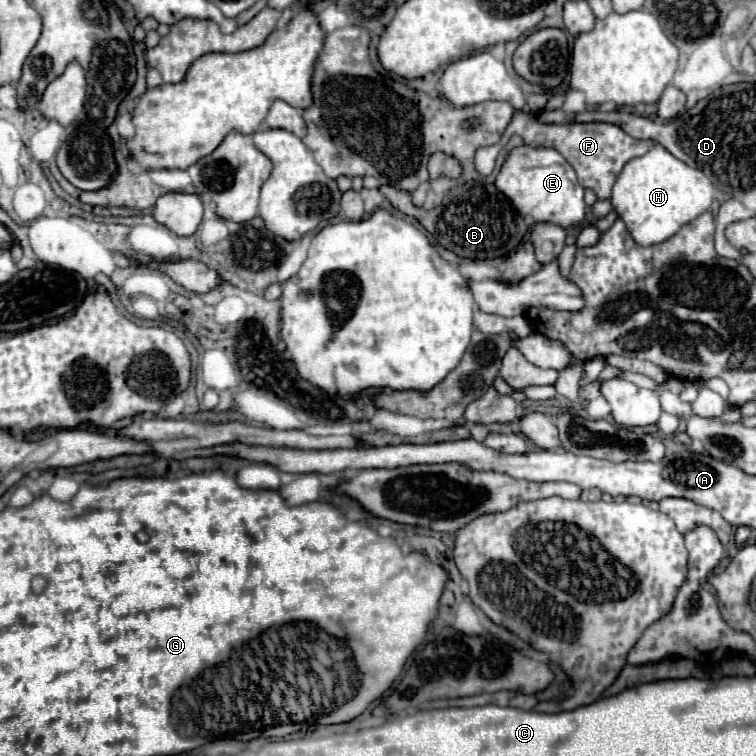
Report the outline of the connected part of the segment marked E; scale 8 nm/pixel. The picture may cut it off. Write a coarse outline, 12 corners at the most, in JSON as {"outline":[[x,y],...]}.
{"outline":[[550,147],[510,151],[496,187],[520,215],[576,229],[584,189]]}

